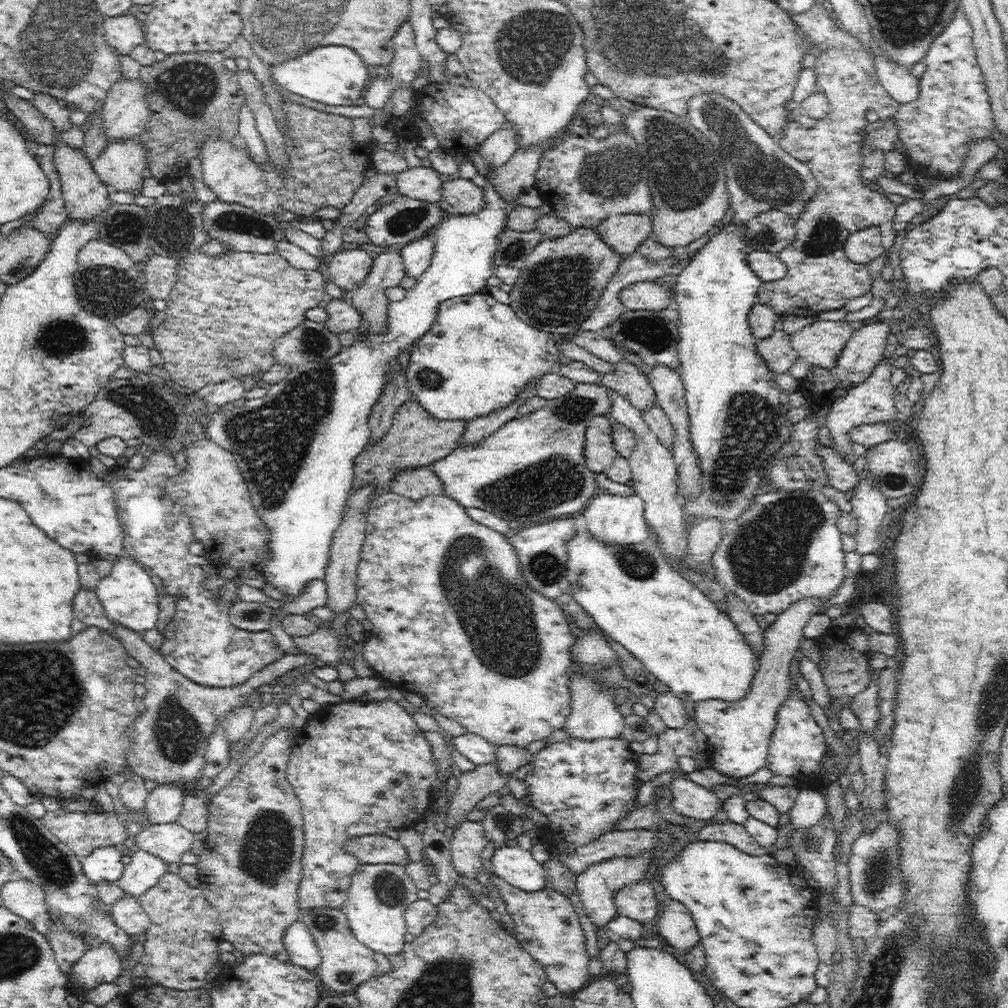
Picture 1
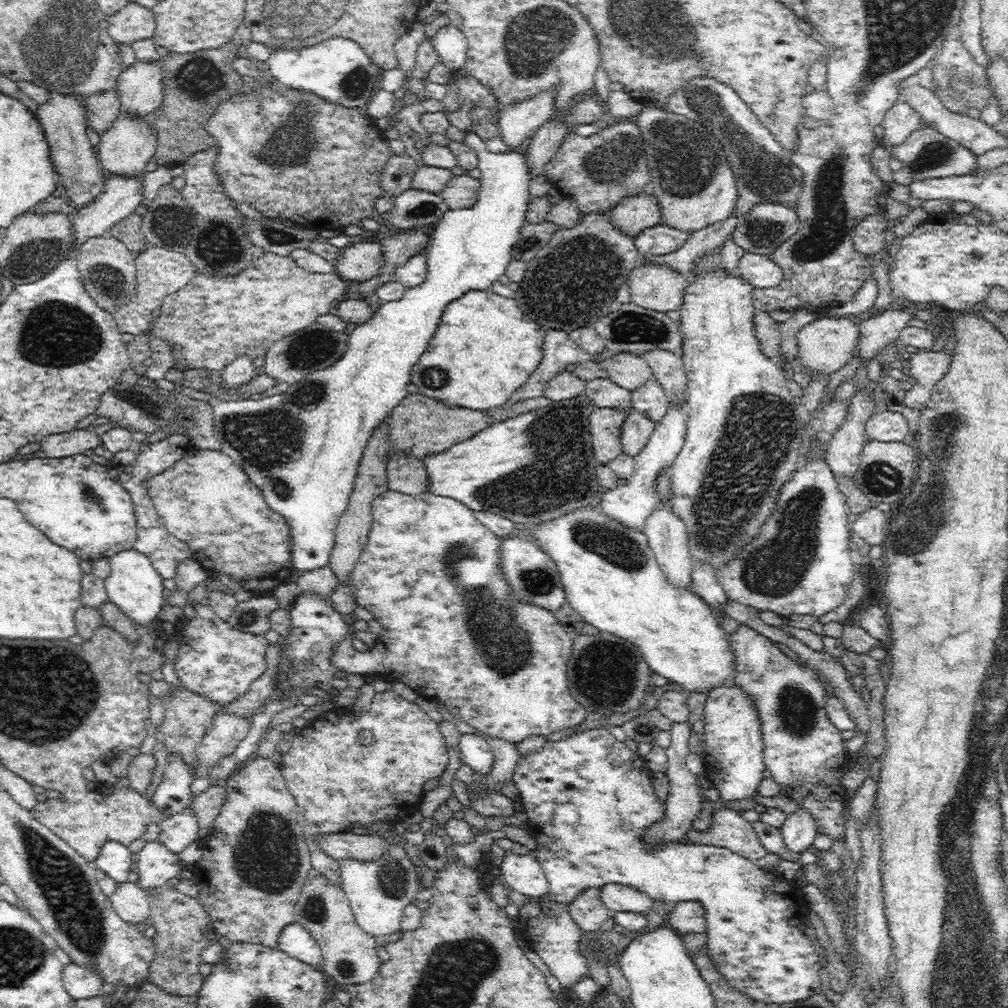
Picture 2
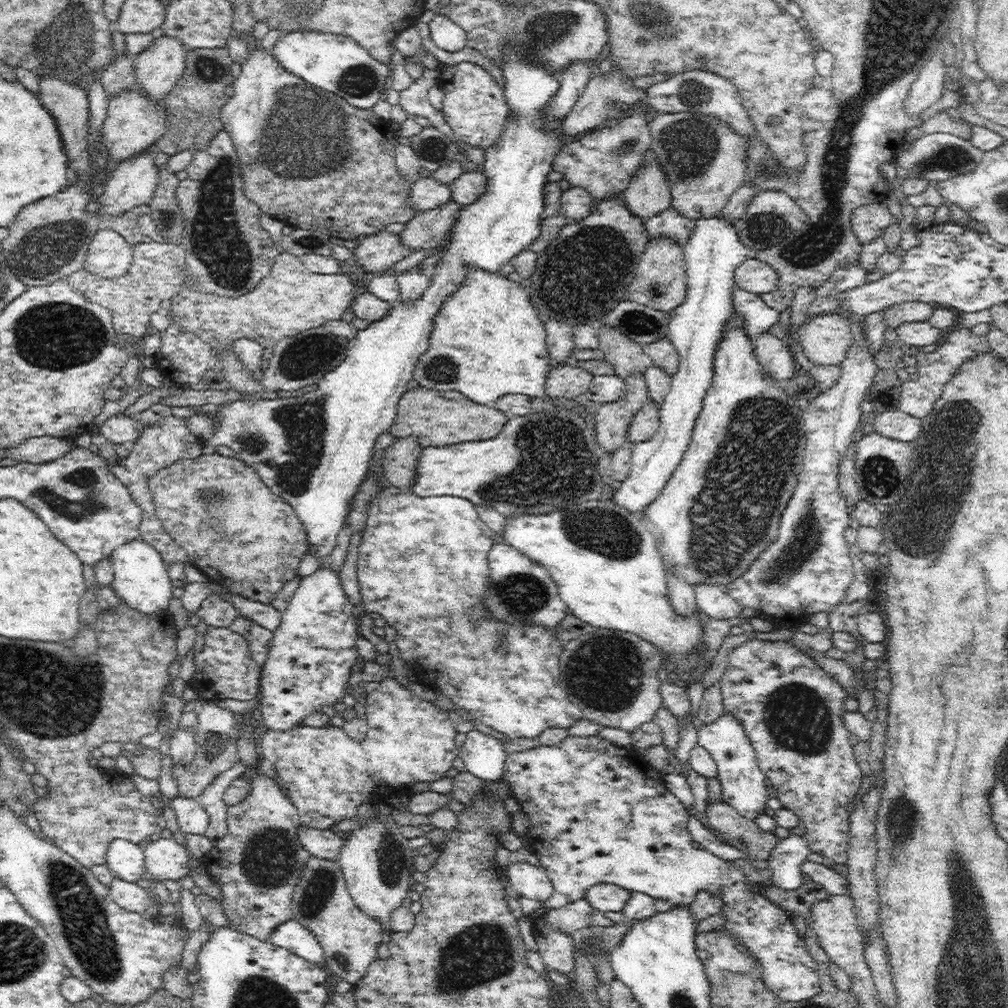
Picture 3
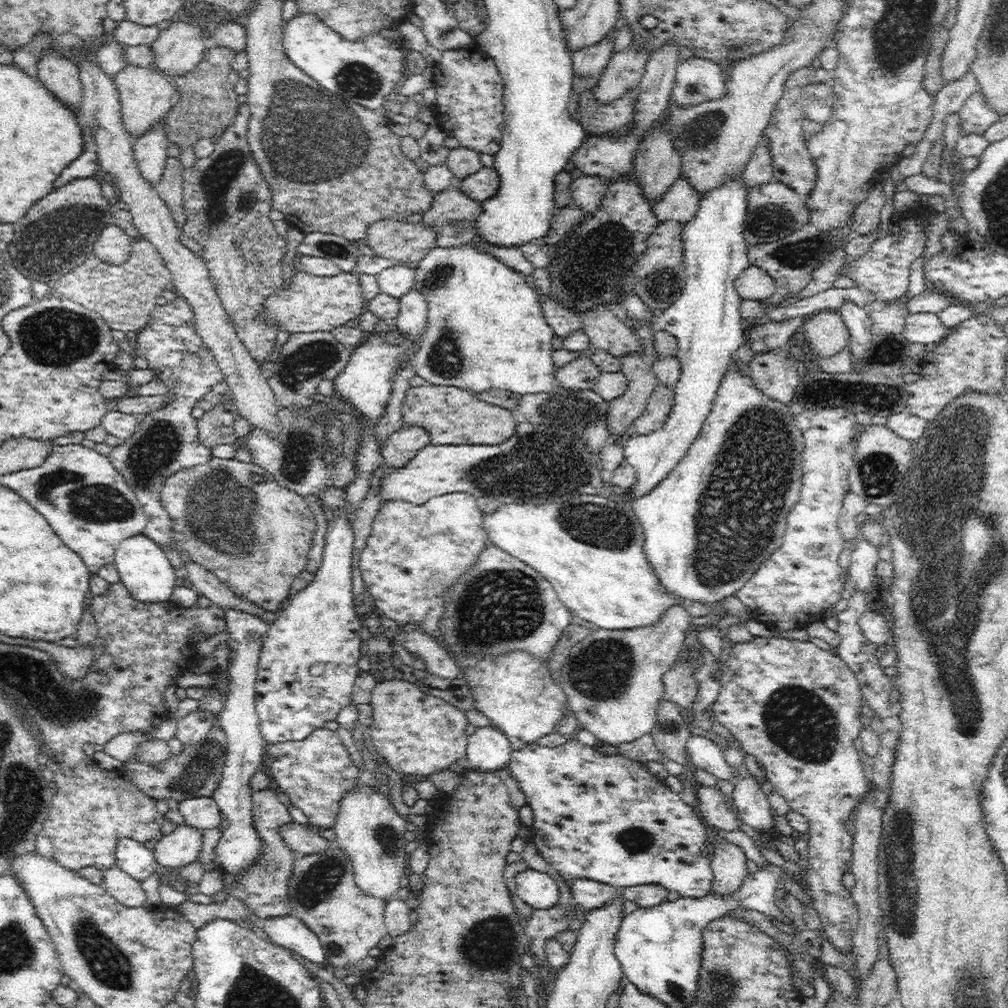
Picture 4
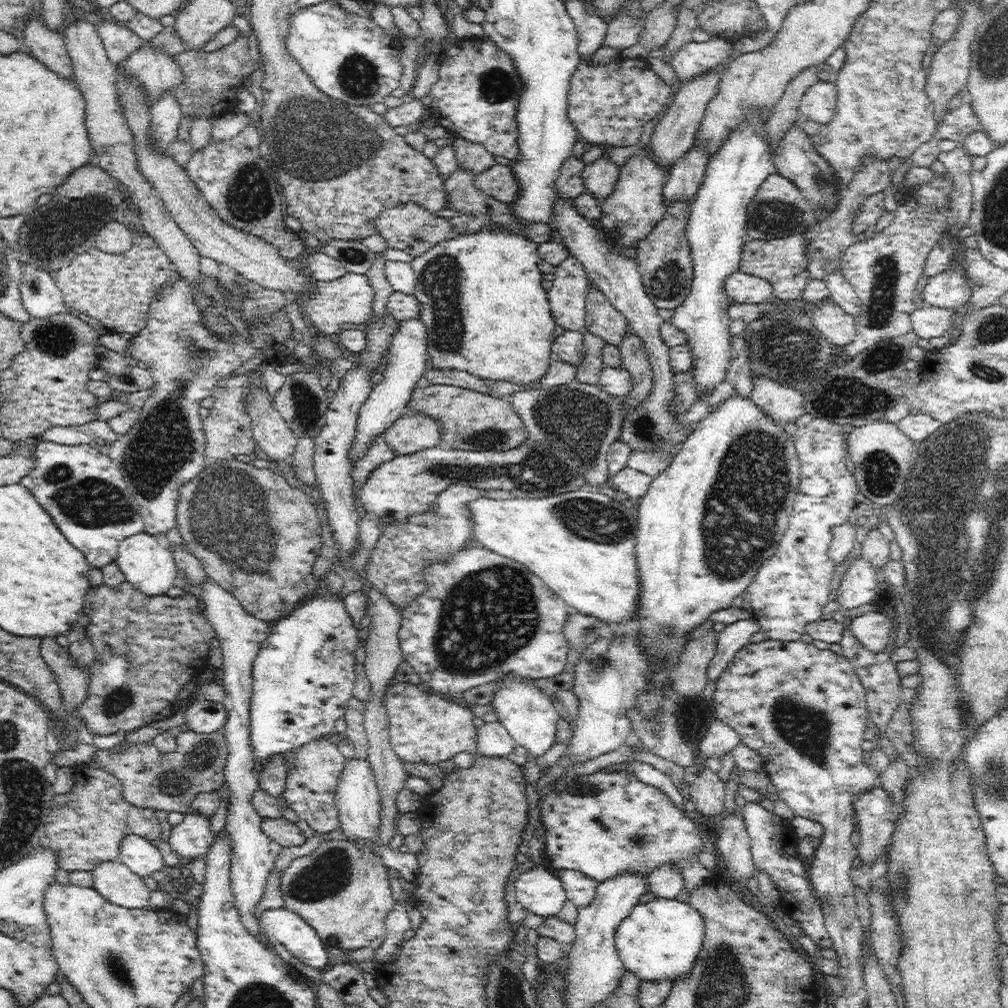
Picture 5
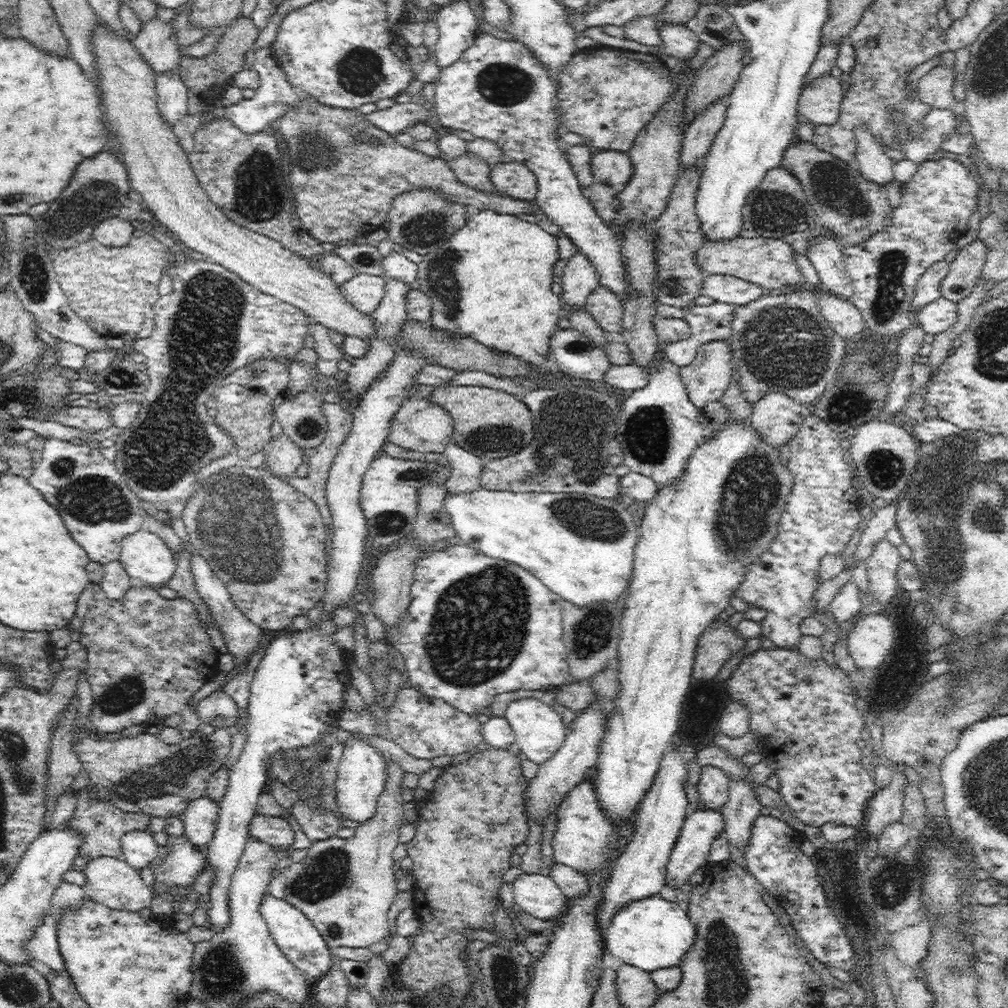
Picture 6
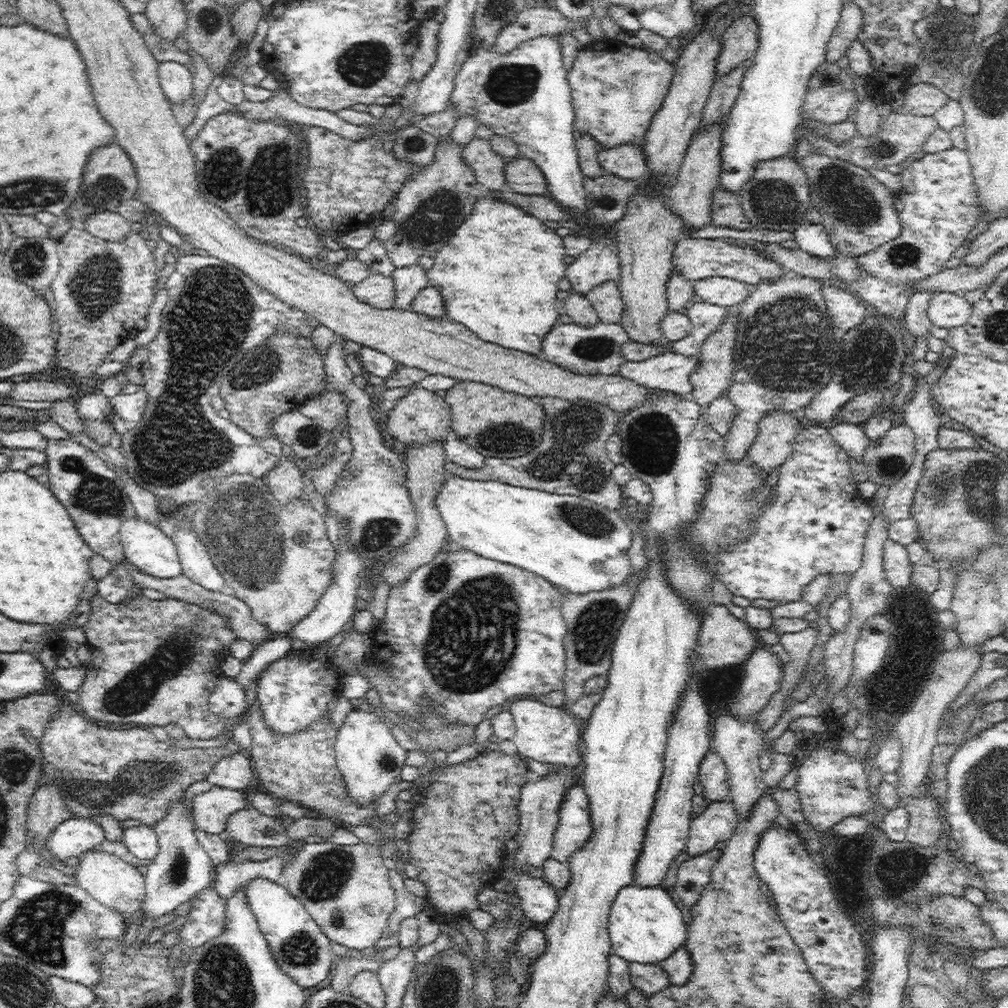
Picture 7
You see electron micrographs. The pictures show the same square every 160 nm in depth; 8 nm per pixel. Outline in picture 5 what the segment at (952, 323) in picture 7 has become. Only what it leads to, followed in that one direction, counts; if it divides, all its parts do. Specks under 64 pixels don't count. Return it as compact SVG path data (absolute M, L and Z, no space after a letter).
M925 305L923 308L915 308L911 314L913 331L920 338L938 338L950 332L954 315L954 309L940 308Z

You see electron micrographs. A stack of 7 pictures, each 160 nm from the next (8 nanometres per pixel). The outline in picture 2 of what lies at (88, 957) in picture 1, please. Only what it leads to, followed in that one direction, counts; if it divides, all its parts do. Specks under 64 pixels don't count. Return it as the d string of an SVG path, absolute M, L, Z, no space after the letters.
M74 962L65 966L62 982L74 1001L101 995L104 984L102 977L94 969Z

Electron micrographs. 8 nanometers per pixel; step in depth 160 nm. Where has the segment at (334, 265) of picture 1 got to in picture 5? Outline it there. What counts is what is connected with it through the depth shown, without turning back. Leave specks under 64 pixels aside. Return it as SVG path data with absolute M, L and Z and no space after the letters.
M412 202L402 203L381 212L381 215L376 218L374 226L379 230L378 234L384 238L390 249L402 250L415 258L448 239L452 232L452 223L449 218L438 216Z

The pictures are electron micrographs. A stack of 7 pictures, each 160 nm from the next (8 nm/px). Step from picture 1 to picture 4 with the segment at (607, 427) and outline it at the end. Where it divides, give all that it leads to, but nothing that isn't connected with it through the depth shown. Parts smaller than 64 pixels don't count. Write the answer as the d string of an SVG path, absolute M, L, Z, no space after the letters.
M629 352L620 359L621 371L628 381L627 389L622 396L609 401L606 416L606 425L615 442L621 442L620 437L628 428L632 428L634 420L645 411L648 398L658 385L649 361L642 358L640 353Z

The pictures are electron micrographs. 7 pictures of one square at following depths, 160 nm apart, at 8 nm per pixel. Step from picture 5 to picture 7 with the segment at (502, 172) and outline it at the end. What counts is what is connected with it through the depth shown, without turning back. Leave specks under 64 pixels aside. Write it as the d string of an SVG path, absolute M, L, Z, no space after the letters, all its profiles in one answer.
M518 156L513 162L504 166L506 183L512 190L527 195L546 195L546 177L534 161Z

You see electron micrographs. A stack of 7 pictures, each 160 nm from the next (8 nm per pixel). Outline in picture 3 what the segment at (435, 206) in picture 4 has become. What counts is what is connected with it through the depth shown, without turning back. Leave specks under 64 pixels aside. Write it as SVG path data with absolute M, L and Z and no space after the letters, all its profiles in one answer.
M453 200L432 210L417 212L400 232L400 241L413 252L436 250L443 245L456 224L458 210L464 206Z

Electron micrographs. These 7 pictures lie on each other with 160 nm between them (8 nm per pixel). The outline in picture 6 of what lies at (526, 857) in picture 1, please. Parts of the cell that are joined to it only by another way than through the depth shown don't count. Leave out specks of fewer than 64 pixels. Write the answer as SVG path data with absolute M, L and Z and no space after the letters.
M522 873L513 882L513 897L522 911L542 920L561 916L570 901L551 875Z

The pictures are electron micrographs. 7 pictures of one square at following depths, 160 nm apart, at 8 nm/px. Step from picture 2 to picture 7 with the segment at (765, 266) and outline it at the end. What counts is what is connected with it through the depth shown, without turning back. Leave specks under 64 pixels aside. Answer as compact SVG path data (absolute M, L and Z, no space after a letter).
M711 276L693 283L695 294L704 301L728 309L736 308L754 290L754 286L724 276Z

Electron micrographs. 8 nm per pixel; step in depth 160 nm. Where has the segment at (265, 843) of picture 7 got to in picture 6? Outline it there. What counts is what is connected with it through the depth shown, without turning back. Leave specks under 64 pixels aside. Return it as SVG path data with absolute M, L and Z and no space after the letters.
M260 813L250 821L249 836L278 848L289 848L294 842L294 831L286 819Z

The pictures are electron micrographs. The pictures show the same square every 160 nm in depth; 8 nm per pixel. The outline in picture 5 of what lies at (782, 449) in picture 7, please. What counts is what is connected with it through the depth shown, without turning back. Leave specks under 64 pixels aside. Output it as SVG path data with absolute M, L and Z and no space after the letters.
M751 376L754 383L751 399L776 424L792 428L796 418L806 414L802 391L780 384L767 376Z

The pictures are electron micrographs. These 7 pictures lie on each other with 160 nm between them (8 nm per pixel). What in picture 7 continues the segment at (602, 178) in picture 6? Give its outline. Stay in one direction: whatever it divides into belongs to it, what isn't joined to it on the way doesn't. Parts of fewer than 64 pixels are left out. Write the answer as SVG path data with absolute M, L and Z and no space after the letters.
M628 143L604 149L598 153L604 174L612 173L623 179L642 181L650 175L646 153L641 146Z

